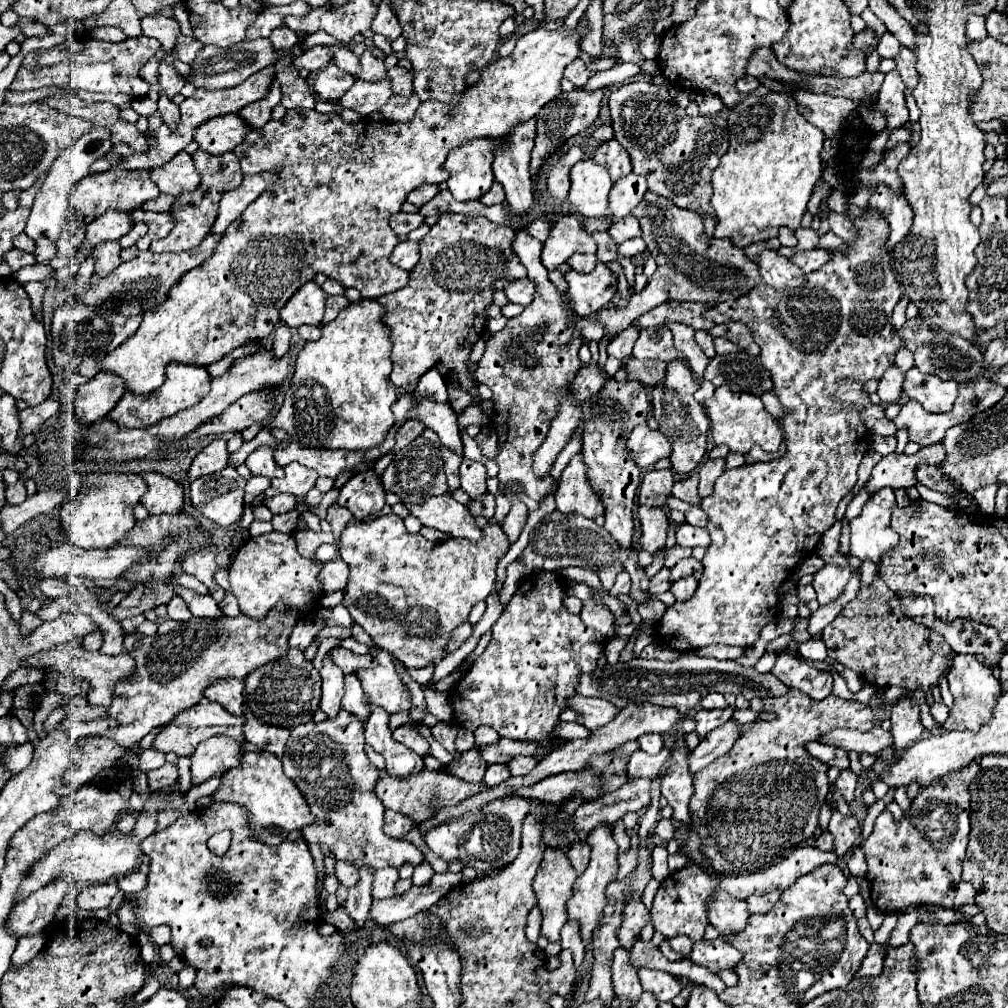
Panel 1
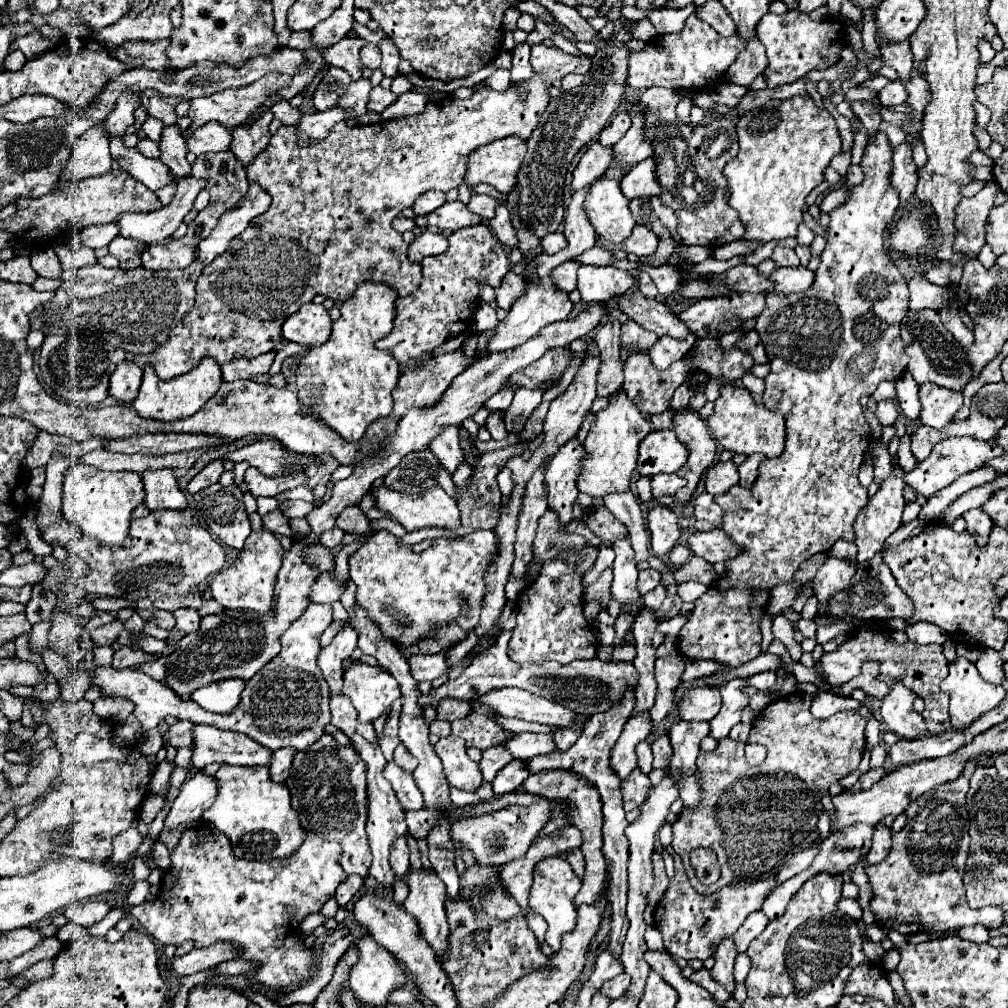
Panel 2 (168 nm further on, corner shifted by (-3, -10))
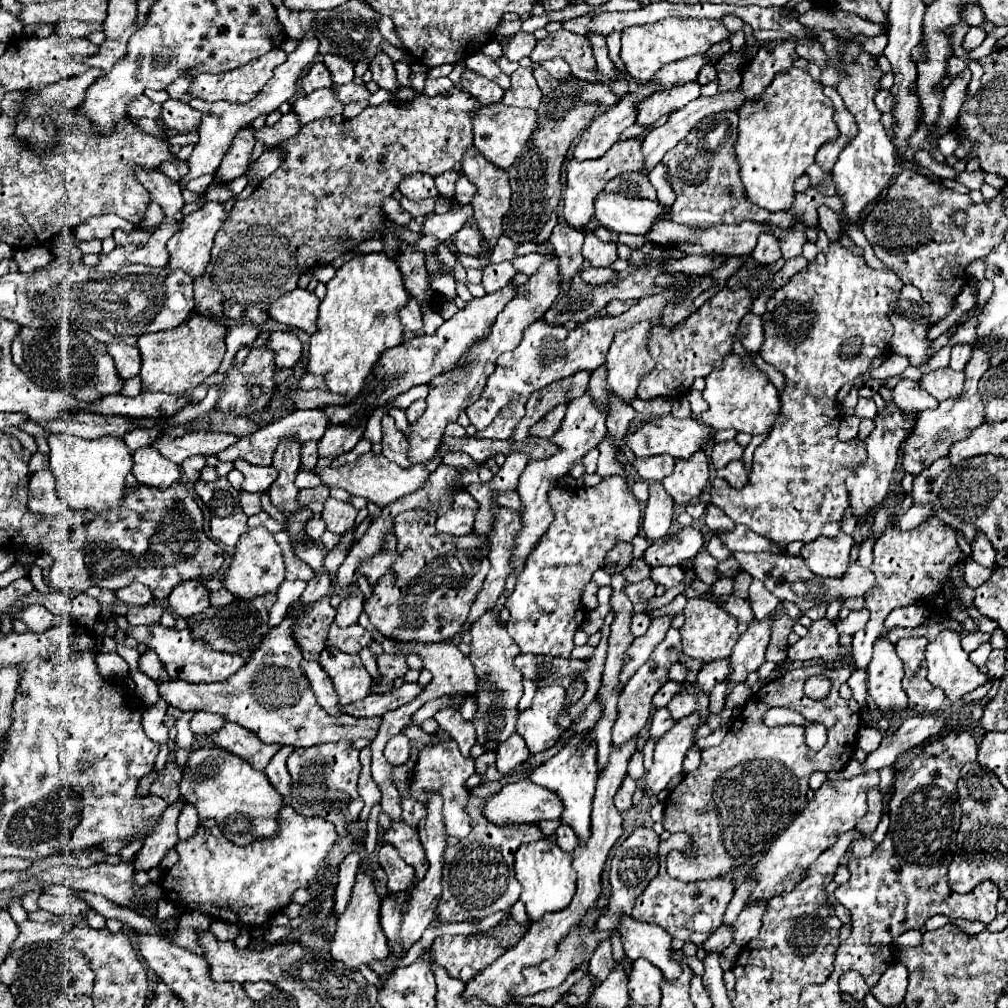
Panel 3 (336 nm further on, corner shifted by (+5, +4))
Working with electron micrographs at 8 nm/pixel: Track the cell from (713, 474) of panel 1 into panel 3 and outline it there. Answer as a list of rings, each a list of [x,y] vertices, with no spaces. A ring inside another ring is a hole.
[[[729,440],[729,442],[719,442],[713,446],[713,452],[711,452],[711,464],[715,470],[721,470],[723,466],[727,466],[731,460],[739,460],[743,454],[743,448],[735,442],[735,440]]]

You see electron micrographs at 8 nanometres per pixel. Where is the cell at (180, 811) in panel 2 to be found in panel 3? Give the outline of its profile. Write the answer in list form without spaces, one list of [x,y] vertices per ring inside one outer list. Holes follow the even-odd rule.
[[[179,798],[177,802],[169,804],[167,810],[163,810],[163,818],[159,818],[159,826],[155,826],[155,830],[151,830],[151,834],[143,842],[143,848],[137,852],[137,860],[135,860],[137,870],[151,870],[151,868],[159,866],[165,852],[177,844],[177,840],[179,840],[177,818],[179,818],[183,806],[185,806],[185,802]]]

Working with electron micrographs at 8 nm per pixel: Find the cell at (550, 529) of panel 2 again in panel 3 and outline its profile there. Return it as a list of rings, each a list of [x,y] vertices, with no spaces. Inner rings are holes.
[[[513,490],[513,492],[503,492],[499,494],[499,504],[505,506],[505,508],[513,508],[513,510],[521,510],[521,502],[519,502],[519,494]]]

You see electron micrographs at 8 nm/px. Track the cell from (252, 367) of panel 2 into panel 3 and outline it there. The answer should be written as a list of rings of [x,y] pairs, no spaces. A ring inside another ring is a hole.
[[[271,332],[267,338],[267,346],[275,350],[275,364],[291,368],[299,362],[301,356],[301,342],[293,332]]]

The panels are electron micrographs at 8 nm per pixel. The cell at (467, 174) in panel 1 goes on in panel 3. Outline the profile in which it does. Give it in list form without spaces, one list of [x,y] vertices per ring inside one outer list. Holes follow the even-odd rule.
[[[501,102],[495,106],[483,106],[479,114],[473,118],[473,136],[475,136],[475,148],[501,170],[507,170],[513,160],[519,156],[527,140],[531,138],[531,132],[535,130],[535,110],[523,110],[523,108],[511,108]]]

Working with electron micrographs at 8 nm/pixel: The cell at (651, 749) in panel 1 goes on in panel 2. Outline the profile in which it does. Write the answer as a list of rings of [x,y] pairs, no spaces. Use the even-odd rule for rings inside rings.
[[[659,736],[653,744],[653,768],[669,768],[669,762],[671,762],[671,742],[669,742],[669,736]]]

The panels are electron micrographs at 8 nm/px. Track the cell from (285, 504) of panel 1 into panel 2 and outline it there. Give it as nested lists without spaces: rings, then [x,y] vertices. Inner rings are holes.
[[[279,510],[263,516],[263,530],[269,530],[269,532],[281,534],[281,536],[291,536],[293,534],[291,526],[287,524],[287,518]]]

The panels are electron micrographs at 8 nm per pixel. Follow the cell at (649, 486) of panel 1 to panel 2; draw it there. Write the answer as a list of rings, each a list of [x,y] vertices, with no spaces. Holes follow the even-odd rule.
[[[657,474],[651,478],[651,488],[653,488],[653,498],[659,496],[675,496],[679,488],[683,488],[685,480],[677,474]]]

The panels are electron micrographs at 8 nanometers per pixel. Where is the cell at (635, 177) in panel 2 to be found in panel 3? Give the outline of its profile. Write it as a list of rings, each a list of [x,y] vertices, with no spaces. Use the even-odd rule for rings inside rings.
[[[737,88],[735,92],[725,92],[725,94],[715,94],[715,96],[699,96],[699,98],[695,98],[693,102],[689,102],[687,106],[683,106],[683,108],[679,108],[677,112],[673,112],[671,114],[671,118],[663,124],[663,126],[659,126],[659,128],[653,128],[645,138],[643,138],[643,142],[641,142],[641,152],[643,152],[643,158],[645,158],[645,166],[643,166],[643,174],[649,174],[655,166],[657,166],[657,162],[661,162],[661,158],[663,158],[663,154],[667,152],[667,150],[671,150],[679,140],[683,140],[687,134],[689,134],[689,130],[699,122],[699,120],[703,120],[703,118],[707,118],[707,114],[715,114],[715,112],[719,112],[719,110],[739,110],[739,106],[745,102],[745,94],[743,94],[743,90],[741,88]]]

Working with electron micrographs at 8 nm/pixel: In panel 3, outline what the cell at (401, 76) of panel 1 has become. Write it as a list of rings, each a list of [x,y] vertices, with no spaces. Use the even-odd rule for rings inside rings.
[[[349,82],[349,84],[343,84],[343,86],[335,86],[335,90],[337,90],[337,98],[343,104],[349,104],[351,100],[369,100],[371,98],[371,92],[365,84]]]

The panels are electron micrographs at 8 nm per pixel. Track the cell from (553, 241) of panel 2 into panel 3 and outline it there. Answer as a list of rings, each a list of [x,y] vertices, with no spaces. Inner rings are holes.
[[[557,224],[549,236],[549,240],[555,246],[555,256],[559,260],[559,286],[569,282],[581,268],[583,256],[581,256],[581,244],[583,244],[583,232],[567,226]]]

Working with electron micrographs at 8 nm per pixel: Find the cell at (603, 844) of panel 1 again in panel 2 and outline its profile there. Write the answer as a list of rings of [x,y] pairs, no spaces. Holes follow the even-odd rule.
[[[551,770],[551,772],[537,772],[531,774],[525,782],[523,782],[525,790],[537,796],[545,796],[549,800],[559,800],[563,804],[569,802],[569,808],[565,810],[565,814],[569,816],[571,824],[575,828],[581,830],[583,836],[583,844],[581,844],[581,852],[585,856],[585,874],[583,874],[583,888],[579,890],[579,894],[575,896],[575,906],[581,904],[591,904],[599,898],[599,892],[603,888],[603,880],[605,880],[605,858],[603,858],[603,838],[601,838],[601,826],[603,826],[603,816],[601,816],[601,800],[599,800],[599,792],[597,788],[585,780],[583,776],[575,774],[575,772],[567,772],[567,770]]]

